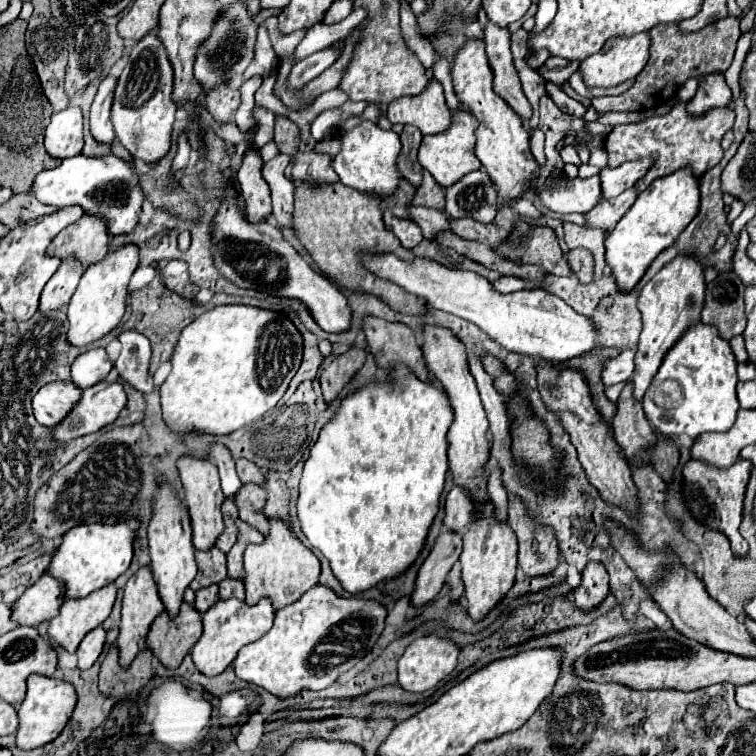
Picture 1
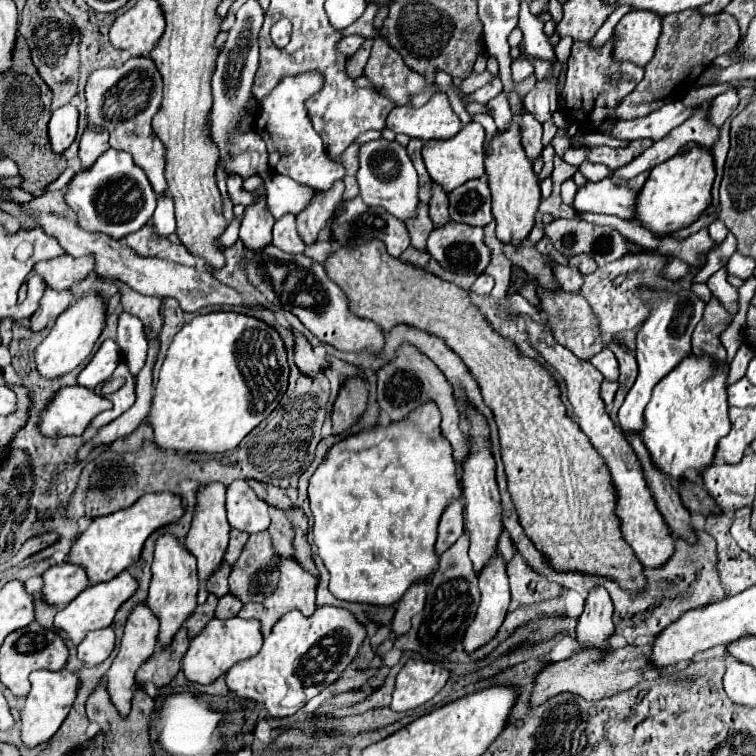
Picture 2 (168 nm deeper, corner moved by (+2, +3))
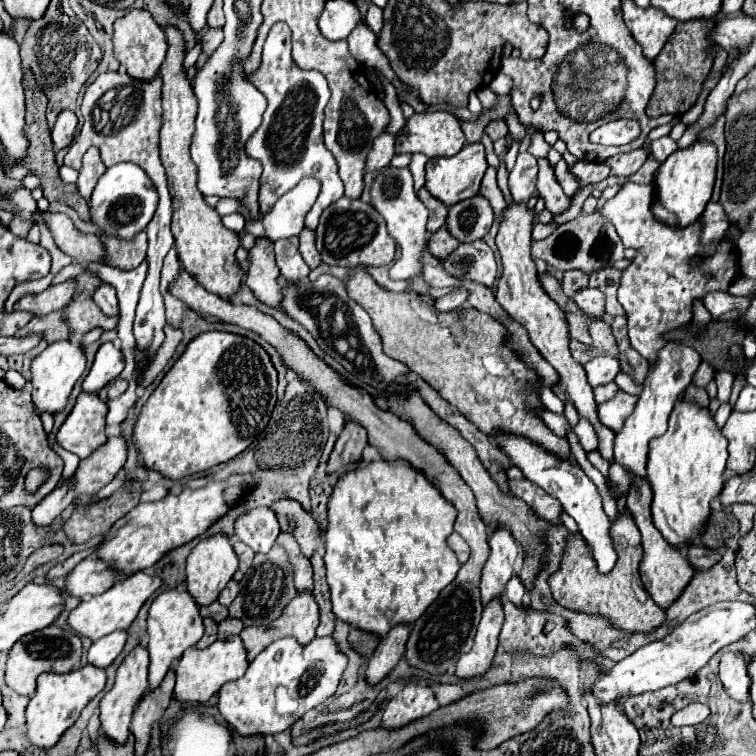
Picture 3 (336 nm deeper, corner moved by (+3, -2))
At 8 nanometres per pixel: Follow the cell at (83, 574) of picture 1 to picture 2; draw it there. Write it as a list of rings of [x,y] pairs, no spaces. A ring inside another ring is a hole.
[[[145,493],[145,497],[141,497],[129,509],[93,519],[91,525],[75,541],[67,561],[81,565],[87,571],[91,583],[109,581],[139,561],[141,549],[153,531],[179,521],[183,513],[183,501],[177,497],[177,493]]]

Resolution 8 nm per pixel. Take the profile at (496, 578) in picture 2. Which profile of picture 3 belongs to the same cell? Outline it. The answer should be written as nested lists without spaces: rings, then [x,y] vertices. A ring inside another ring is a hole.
[[[492,598],[482,612],[482,620],[478,624],[476,636],[474,636],[474,646],[468,654],[462,654],[458,664],[456,664],[456,676],[460,678],[470,678],[476,674],[484,674],[492,658],[496,654],[498,646],[498,634],[504,624],[504,608],[500,598]]]

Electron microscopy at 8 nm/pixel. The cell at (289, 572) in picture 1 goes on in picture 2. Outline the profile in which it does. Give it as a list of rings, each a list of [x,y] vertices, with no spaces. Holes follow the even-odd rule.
[[[281,559],[281,565],[279,565],[279,571],[281,571],[281,581],[279,581],[279,587],[263,601],[263,605],[243,605],[243,609],[239,611],[239,617],[241,619],[257,619],[261,623],[261,633],[263,637],[267,637],[273,629],[273,625],[289,611],[297,609],[305,615],[313,615],[315,611],[315,589],[317,589],[317,579],[307,573],[295,559]]]

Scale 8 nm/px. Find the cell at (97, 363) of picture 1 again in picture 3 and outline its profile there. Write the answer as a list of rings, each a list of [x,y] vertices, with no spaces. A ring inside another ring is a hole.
[[[106,342],[96,352],[96,360],[94,360],[88,376],[82,382],[82,390],[96,394],[110,380],[114,380],[122,370],[124,370],[124,354],[122,354],[122,350],[116,344]]]

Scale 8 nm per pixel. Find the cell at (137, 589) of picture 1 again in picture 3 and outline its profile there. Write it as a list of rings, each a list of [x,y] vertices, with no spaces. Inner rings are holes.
[[[138,644],[134,650],[124,658],[124,662],[116,670],[116,680],[110,692],[106,692],[100,700],[100,734],[114,742],[126,742],[130,734],[130,718],[136,702],[142,698],[142,694],[148,690],[148,666],[150,666],[150,656],[148,648]]]

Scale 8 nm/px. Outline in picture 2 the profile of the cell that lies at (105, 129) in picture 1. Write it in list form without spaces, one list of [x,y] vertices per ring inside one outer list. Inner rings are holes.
[[[89,129],[89,133],[83,133],[79,143],[81,169],[89,169],[89,165],[93,165],[93,161],[97,161],[97,157],[109,149],[107,141],[109,133],[105,129]]]

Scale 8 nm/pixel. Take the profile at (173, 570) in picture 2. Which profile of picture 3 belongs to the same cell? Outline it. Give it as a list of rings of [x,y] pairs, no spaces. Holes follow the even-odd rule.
[[[176,586],[170,590],[164,590],[158,598],[154,598],[150,610],[148,610],[148,634],[150,634],[150,642],[148,642],[148,652],[150,652],[150,690],[154,690],[162,678],[166,676],[168,668],[172,668],[182,652],[190,646],[194,646],[202,634],[204,634],[204,626],[202,626],[202,616],[198,612],[198,602],[192,598],[192,594],[184,588],[184,586]]]

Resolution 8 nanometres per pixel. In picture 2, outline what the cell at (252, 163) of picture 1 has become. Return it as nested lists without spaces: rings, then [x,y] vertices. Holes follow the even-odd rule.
[[[261,197],[257,203],[249,205],[245,209],[239,237],[249,251],[263,249],[265,245],[271,245],[271,229],[273,229],[273,215],[269,213],[265,205],[265,197]]]

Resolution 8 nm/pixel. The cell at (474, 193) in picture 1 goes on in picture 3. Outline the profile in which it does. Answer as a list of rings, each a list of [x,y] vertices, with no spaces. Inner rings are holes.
[[[480,194],[450,206],[448,212],[448,230],[460,242],[472,242],[484,238],[492,222],[494,222],[494,212],[490,200],[482,198]]]

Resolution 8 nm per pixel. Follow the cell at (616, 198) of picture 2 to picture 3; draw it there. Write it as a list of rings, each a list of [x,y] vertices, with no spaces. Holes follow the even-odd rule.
[[[626,182],[614,198],[596,208],[598,214],[610,218],[616,232],[622,236],[624,246],[638,250],[638,256],[622,272],[618,300],[626,310],[630,344],[646,360],[654,360],[656,350],[664,346],[664,332],[674,330],[692,318],[694,298],[702,300],[704,294],[712,290],[726,292],[738,276],[738,252],[728,240],[720,240],[718,244],[702,248],[698,242],[700,222],[694,222],[684,230],[668,228],[652,216],[652,198],[654,188],[650,184],[642,186]],[[692,256],[704,256],[704,264],[690,266]]]

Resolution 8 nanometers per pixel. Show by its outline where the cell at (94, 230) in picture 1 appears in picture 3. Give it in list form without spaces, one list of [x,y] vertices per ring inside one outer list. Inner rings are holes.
[[[70,278],[62,284],[52,284],[48,286],[44,292],[38,292],[38,294],[24,294],[16,304],[14,304],[14,310],[28,310],[32,312],[34,316],[44,316],[52,310],[58,310],[62,306],[66,306],[72,296],[76,294],[76,280]]]

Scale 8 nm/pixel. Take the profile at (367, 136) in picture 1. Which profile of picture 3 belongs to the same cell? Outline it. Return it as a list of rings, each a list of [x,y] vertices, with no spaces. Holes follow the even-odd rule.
[[[396,166],[382,168],[370,186],[370,198],[372,198],[372,206],[384,216],[384,220],[388,224],[388,234],[396,240],[396,244],[402,250],[402,258],[398,262],[394,262],[394,266],[390,268],[390,278],[410,280],[410,278],[422,274],[420,256],[428,244],[428,230],[426,230],[428,210],[420,202],[420,198],[416,196],[410,170],[408,168],[396,168]]]

